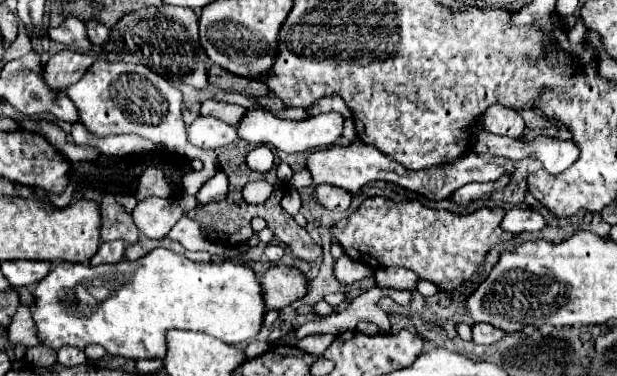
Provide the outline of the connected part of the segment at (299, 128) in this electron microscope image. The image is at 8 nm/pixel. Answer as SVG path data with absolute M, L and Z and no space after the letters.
M249 109L245 119L237 125L237 133L241 139L255 143L255 145L269 145L285 153L307 153L307 151L321 151L335 147L343 137L343 115L339 113L323 113L317 117L309 117L303 121L283 121L273 117L261 109Z

